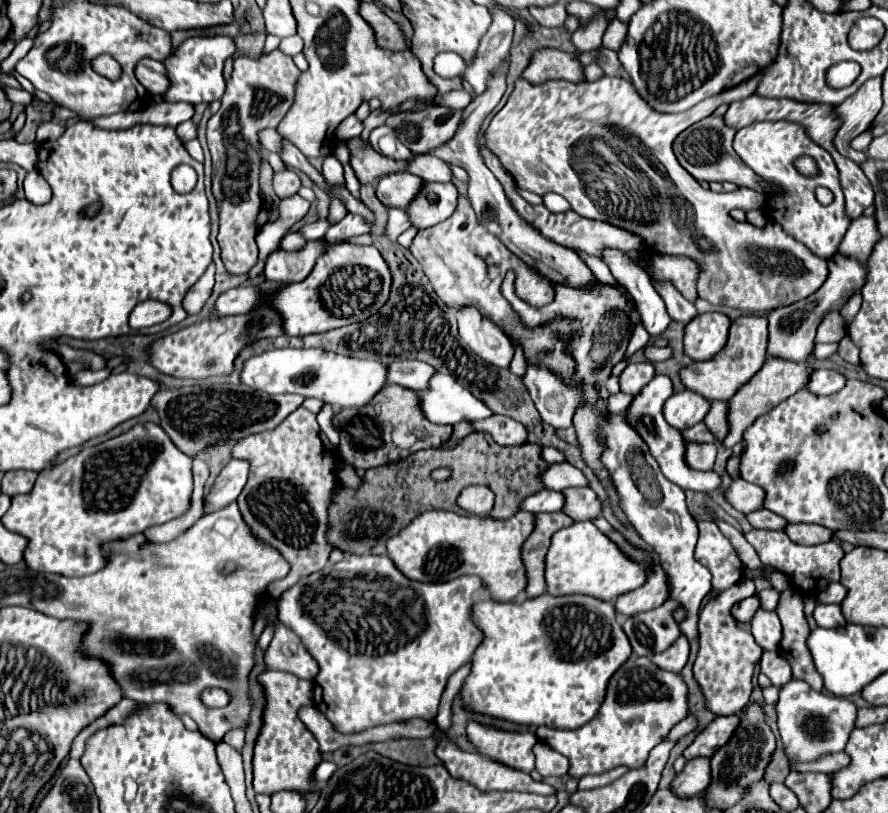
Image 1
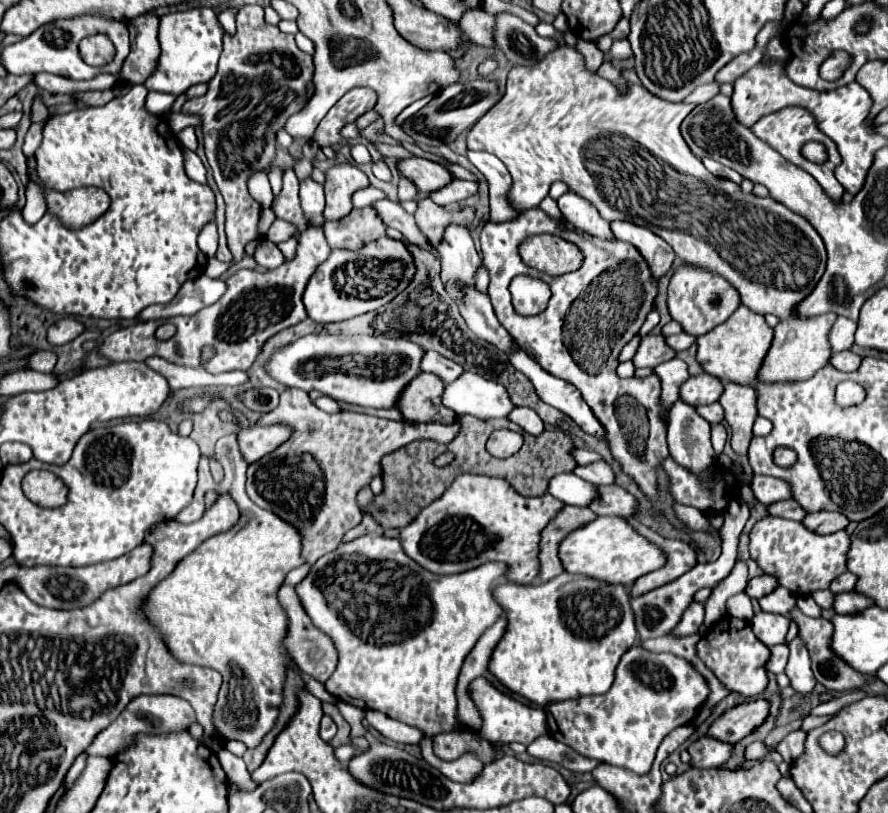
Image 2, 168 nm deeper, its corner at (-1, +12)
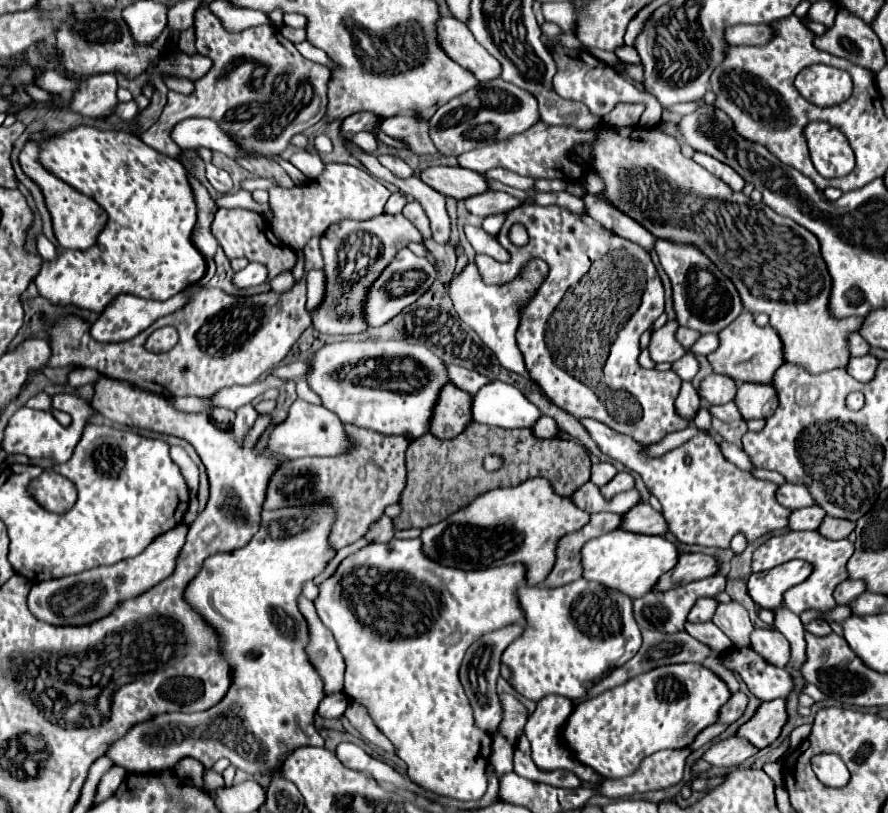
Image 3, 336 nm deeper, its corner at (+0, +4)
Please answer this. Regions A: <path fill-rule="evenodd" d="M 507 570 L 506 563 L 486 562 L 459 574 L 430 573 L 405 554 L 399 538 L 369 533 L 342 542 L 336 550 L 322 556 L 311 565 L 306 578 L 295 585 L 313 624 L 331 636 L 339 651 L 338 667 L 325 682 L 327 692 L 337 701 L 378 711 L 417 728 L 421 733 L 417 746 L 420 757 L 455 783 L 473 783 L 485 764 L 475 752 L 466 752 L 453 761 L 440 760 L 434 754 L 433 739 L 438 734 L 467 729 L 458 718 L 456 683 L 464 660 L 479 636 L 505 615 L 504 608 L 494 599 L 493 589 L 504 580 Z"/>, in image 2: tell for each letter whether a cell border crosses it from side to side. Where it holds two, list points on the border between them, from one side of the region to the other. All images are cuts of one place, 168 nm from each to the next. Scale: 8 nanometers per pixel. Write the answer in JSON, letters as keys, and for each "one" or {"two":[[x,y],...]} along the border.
{"A":"one"}

